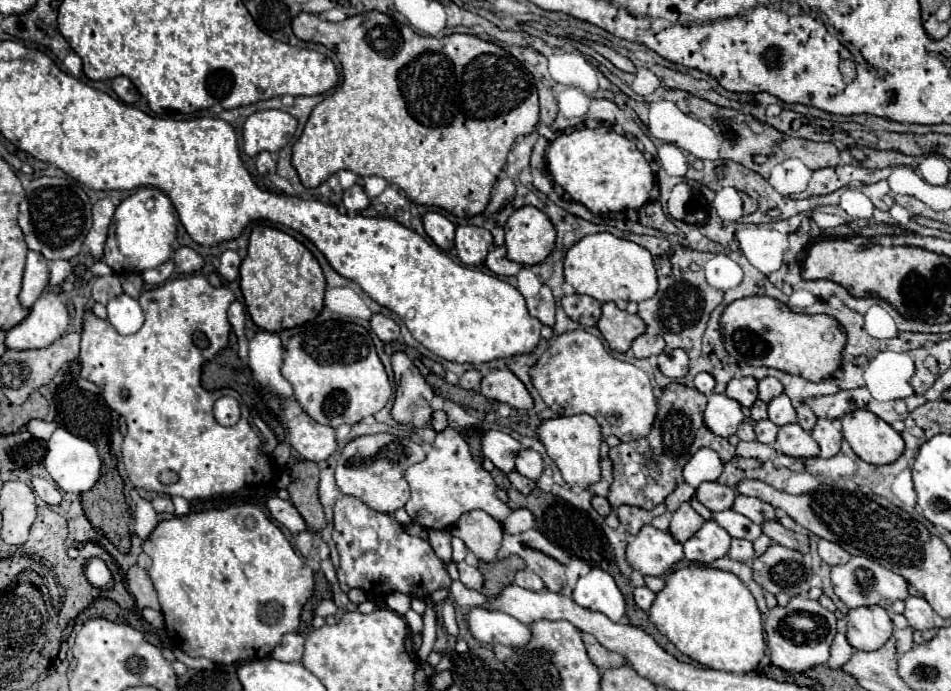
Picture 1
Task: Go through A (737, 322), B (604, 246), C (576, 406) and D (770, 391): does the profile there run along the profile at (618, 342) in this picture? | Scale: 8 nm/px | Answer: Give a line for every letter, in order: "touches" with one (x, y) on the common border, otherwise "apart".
A: apart
B: touches (615, 304)
C: touches (602, 339)
D: apart

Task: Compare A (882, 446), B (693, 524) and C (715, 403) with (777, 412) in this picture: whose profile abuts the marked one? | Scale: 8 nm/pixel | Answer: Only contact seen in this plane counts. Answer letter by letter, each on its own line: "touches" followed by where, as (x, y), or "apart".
A: apart
B: apart
C: apart

